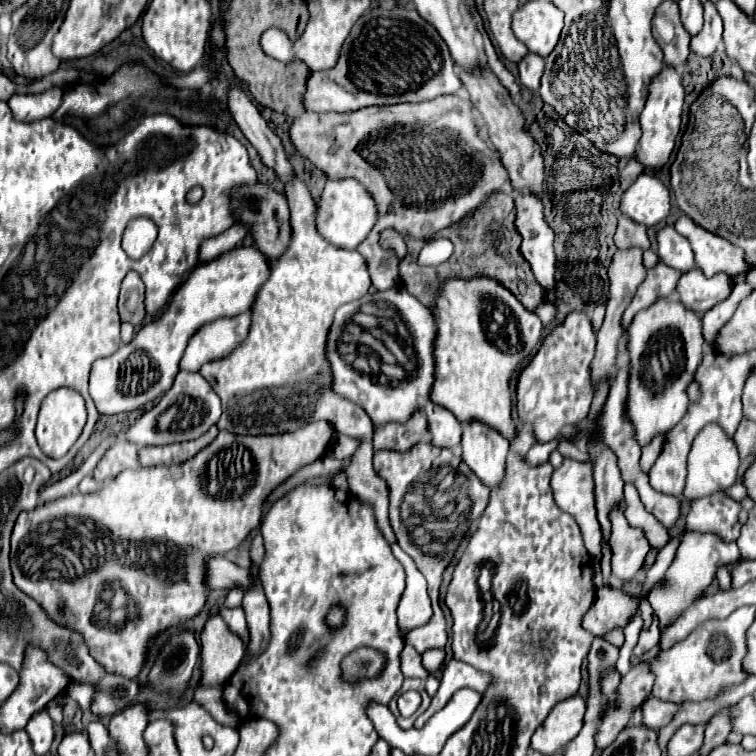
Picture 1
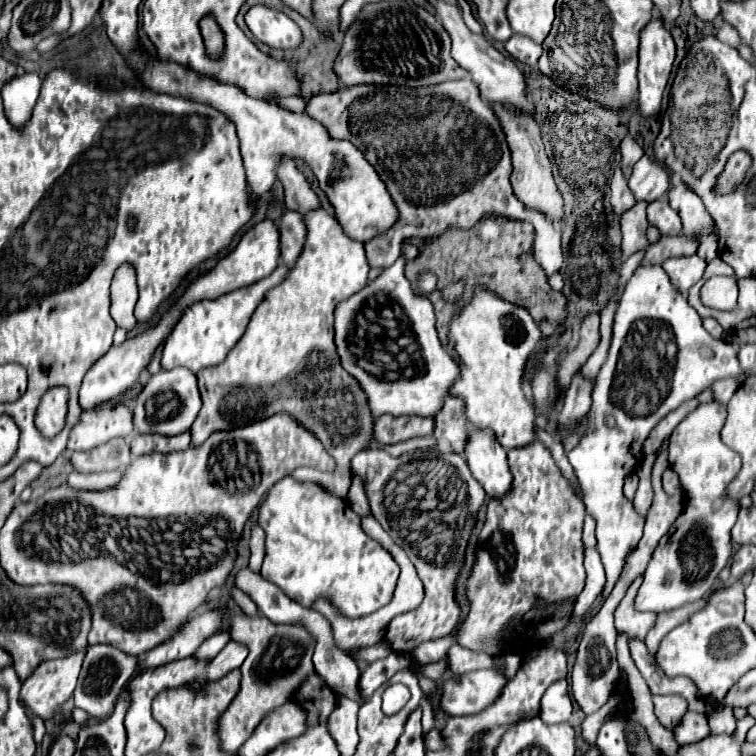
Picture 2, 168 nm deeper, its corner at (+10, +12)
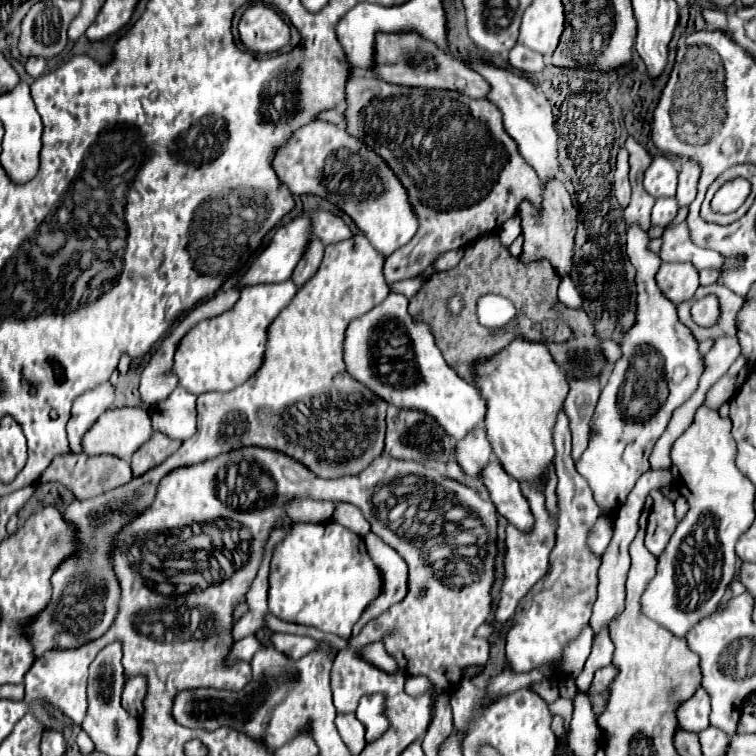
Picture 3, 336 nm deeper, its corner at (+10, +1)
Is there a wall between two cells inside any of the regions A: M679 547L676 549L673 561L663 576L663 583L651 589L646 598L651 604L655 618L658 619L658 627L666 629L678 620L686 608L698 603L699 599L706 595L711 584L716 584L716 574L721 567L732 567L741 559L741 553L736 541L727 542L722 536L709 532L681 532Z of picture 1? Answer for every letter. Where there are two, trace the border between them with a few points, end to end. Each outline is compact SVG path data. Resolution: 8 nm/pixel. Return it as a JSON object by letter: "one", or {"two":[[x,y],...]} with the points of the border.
{"A":"one"}

